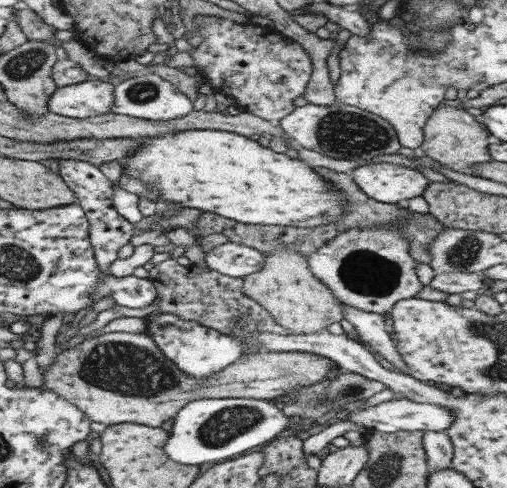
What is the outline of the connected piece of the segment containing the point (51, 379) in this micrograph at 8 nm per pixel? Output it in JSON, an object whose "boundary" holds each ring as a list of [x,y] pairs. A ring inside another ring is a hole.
{"boundary":[[[109,332],[59,351],[43,375],[43,388],[81,408],[92,422],[106,426],[122,422],[162,426],[194,400],[241,397],[279,402],[298,386],[316,385],[332,370],[342,372],[335,360],[320,354],[261,351],[254,356],[242,355],[236,363],[213,376],[194,378],[182,372],[146,332]]]}

